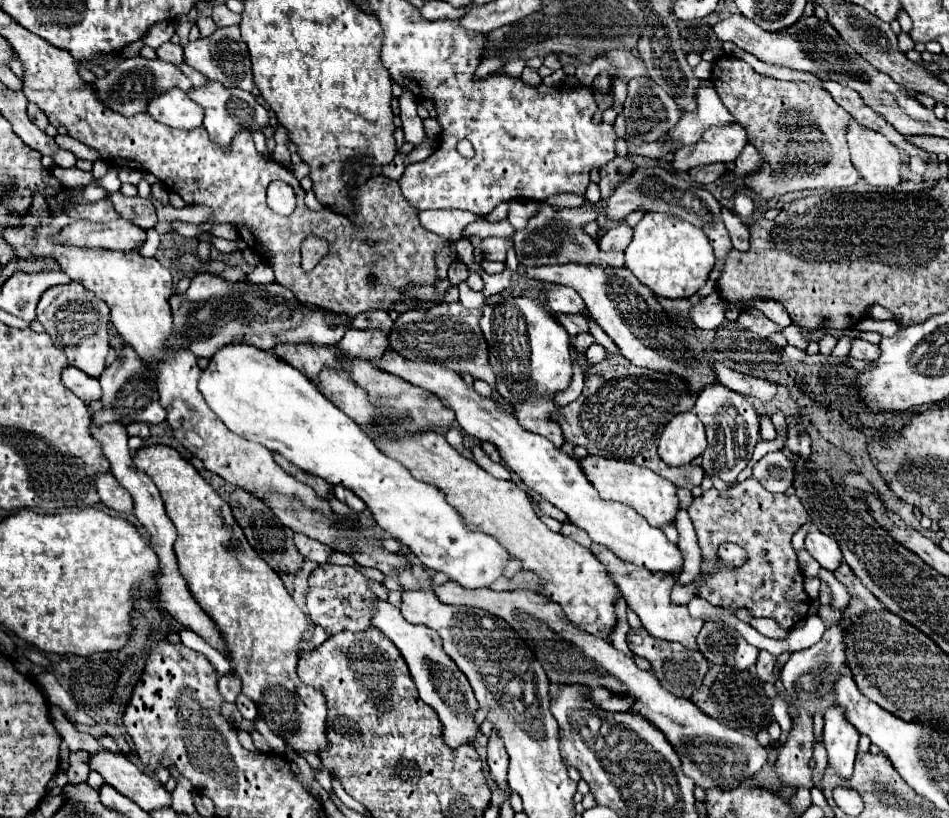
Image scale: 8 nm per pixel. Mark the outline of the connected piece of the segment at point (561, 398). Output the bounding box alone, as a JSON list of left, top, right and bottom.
[552,361,584,406]

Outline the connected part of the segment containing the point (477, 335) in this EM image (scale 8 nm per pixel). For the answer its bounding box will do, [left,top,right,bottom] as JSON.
[390,302,496,392]

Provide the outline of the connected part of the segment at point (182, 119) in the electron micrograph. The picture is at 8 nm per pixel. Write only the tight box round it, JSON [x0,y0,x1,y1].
[148,88,204,130]

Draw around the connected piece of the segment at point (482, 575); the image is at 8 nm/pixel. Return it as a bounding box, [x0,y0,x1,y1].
[198,344,510,590]

